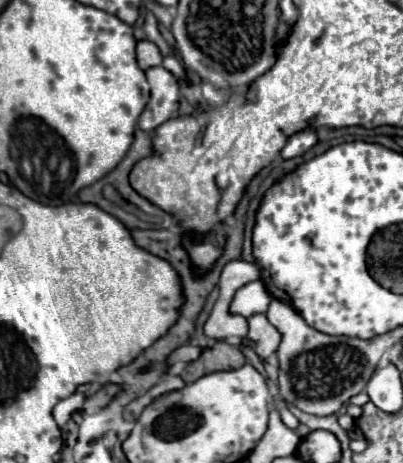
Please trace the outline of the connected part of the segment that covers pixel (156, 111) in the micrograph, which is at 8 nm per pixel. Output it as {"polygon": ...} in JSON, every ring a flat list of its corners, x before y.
{"polygon":[[162,66,148,68,146,78,150,84,150,102,146,104,146,108,138,120,138,128,150,132,156,126,160,126,166,120,176,116,180,94,178,94,176,76]]}

